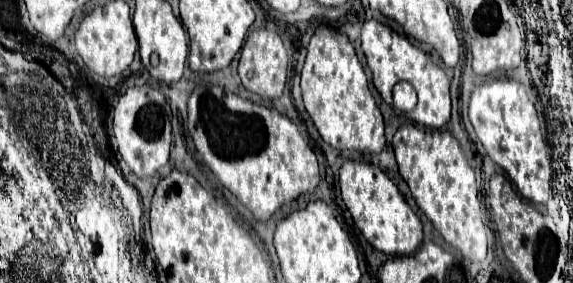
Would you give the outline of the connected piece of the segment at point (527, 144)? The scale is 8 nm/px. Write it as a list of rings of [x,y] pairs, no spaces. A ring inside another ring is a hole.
[[[502,79],[476,87],[470,95],[470,123],[488,157],[508,173],[520,195],[532,203],[544,205],[552,195],[554,169],[552,159],[548,167],[548,143],[542,135],[536,107],[528,99],[524,85]]]

